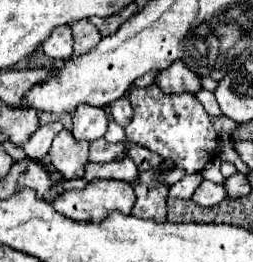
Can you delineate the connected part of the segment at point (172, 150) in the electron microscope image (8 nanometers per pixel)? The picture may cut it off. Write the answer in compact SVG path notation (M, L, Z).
M155 85L129 93L133 107L133 119L125 127L127 141L147 147L161 157L171 157L179 169L187 173L199 173L207 161L217 155L217 133L203 109L203 105L191 93L165 95Z

